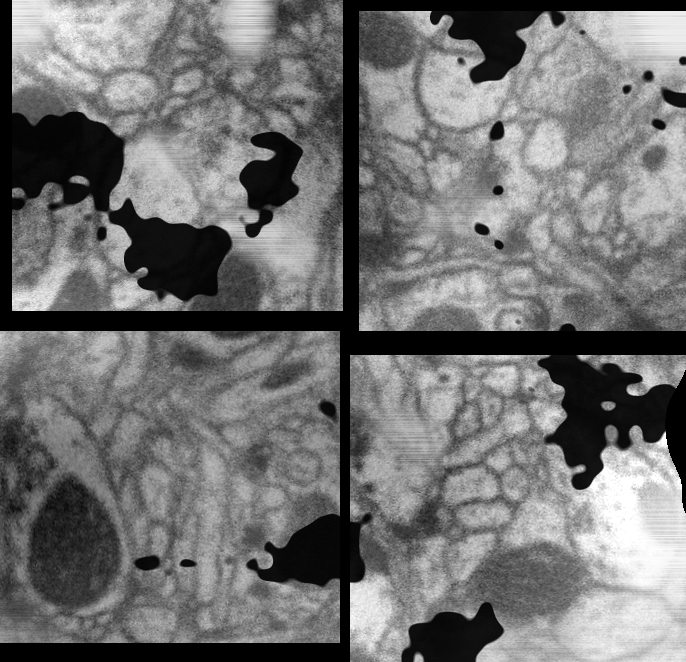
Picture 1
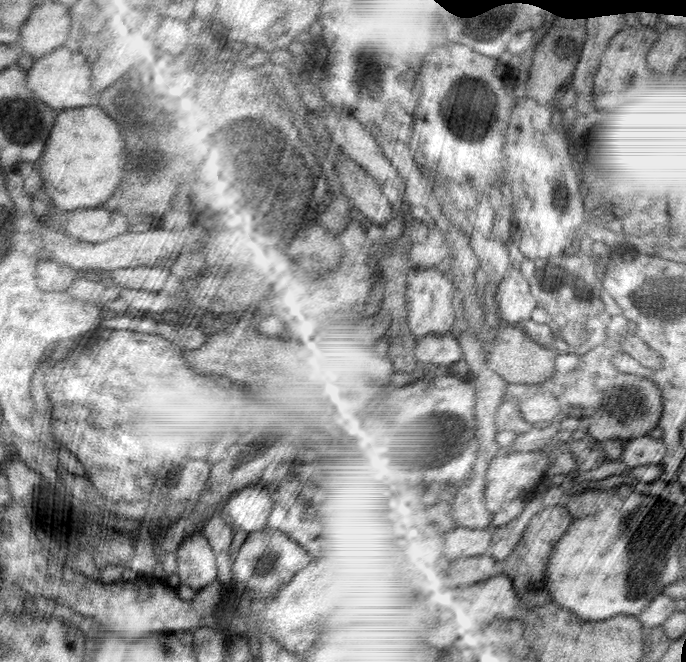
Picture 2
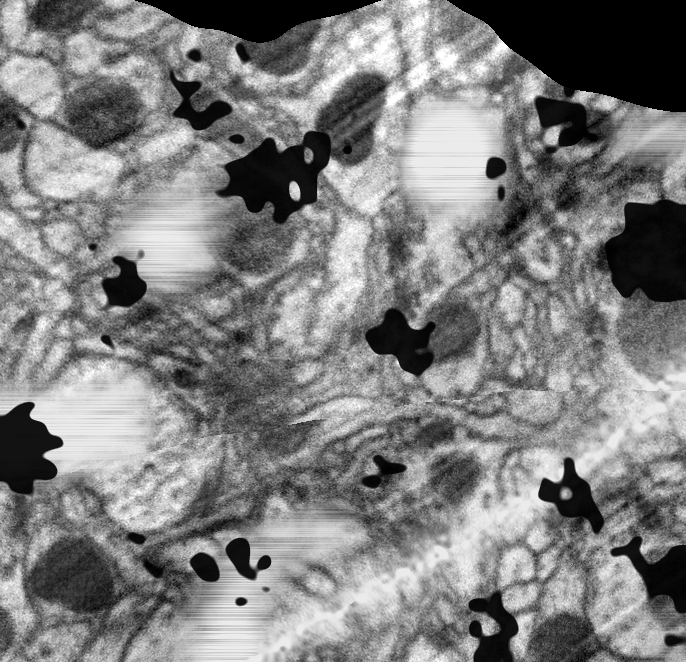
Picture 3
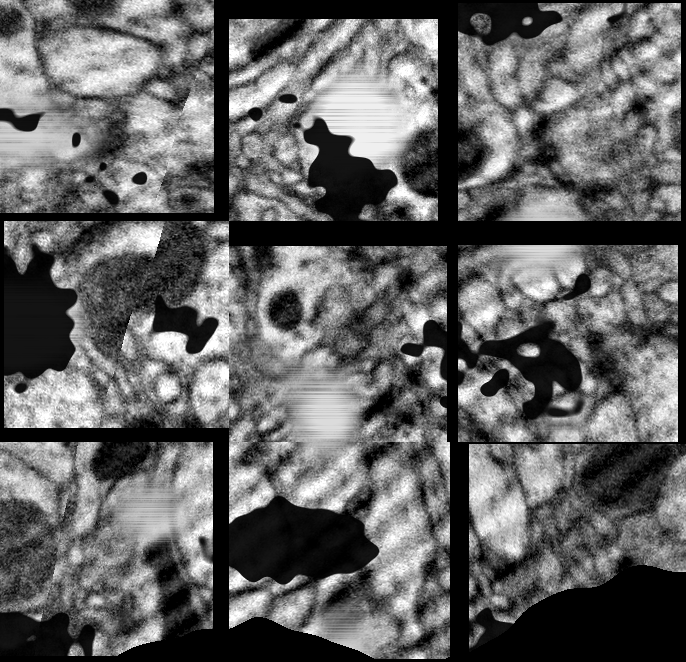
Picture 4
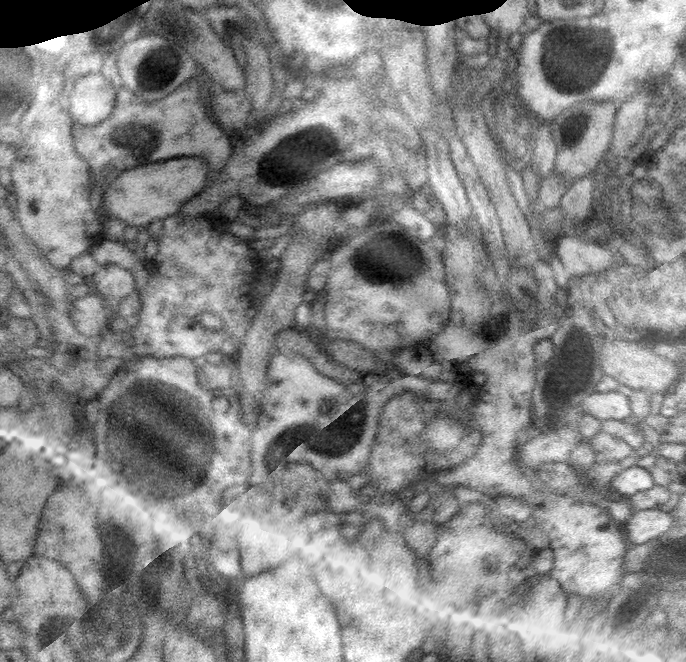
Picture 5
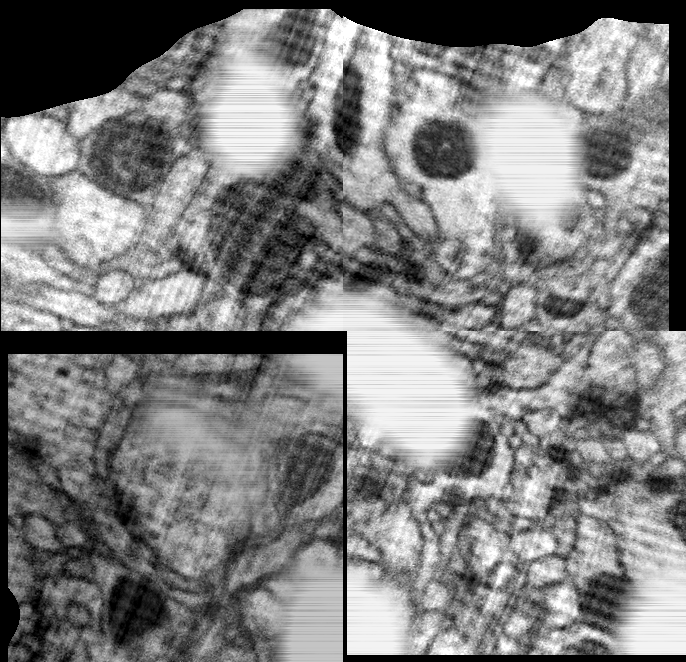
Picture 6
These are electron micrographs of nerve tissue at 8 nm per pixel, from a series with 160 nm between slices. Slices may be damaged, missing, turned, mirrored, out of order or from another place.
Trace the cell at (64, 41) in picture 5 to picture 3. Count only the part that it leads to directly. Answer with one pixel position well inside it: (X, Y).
(14, 24)

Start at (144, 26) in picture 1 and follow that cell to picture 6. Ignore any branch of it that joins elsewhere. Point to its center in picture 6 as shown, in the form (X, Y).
(181, 486)

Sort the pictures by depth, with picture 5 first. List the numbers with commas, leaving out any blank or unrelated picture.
5, 4, 1, 3, 6, 2

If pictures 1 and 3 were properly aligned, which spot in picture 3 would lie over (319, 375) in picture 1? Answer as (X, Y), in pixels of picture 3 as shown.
(654, 169)

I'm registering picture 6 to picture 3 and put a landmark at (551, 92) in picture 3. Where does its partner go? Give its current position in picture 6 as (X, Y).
(538, 55)

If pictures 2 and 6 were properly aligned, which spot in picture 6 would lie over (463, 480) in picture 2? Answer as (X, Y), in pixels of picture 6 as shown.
(502, 488)

